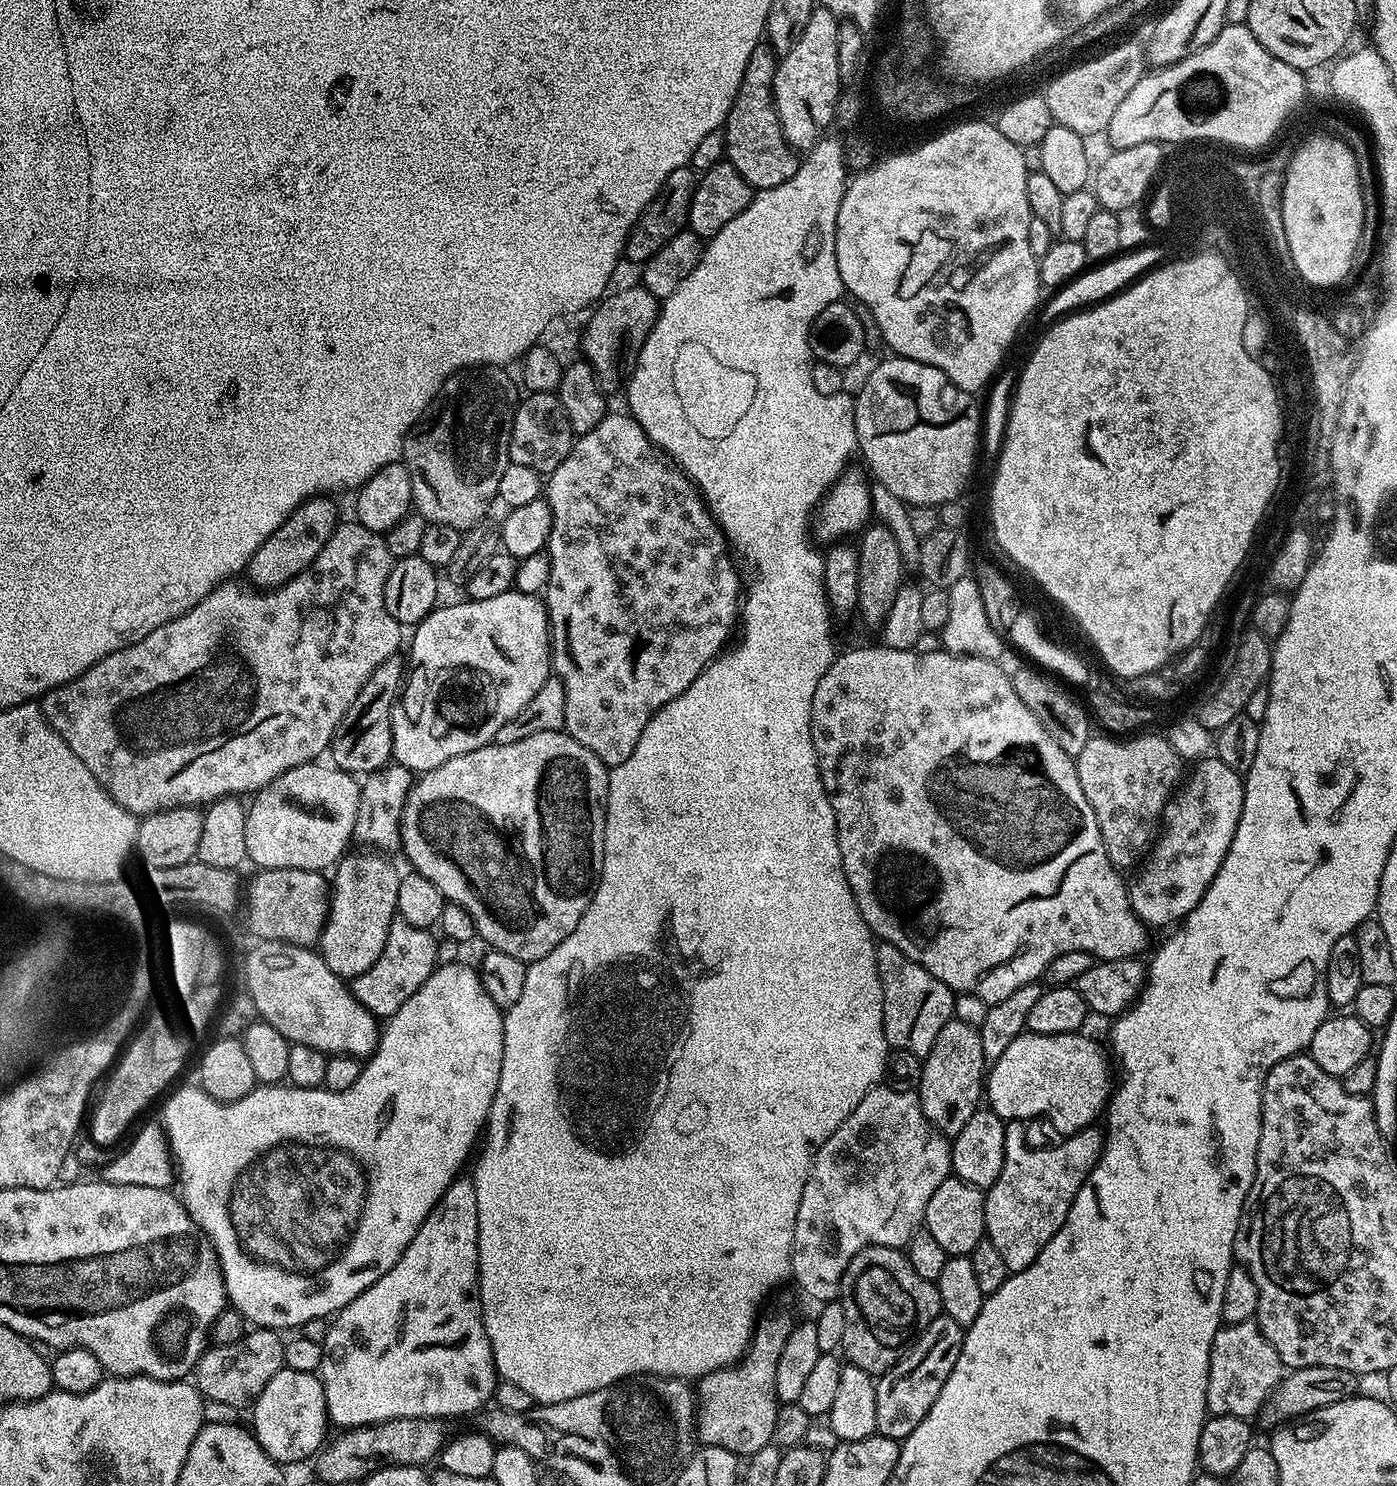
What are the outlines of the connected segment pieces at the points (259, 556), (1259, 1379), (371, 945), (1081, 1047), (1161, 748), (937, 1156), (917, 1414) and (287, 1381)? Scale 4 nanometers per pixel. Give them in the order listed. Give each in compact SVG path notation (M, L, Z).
M325 495L304 500L290 518L282 522L282 526L278 526L278 530L274 530L274 534L270 534L266 542L262 542L262 546L258 546L246 569L247 579L257 589L271 590L290 582L322 552L322 547L338 526L338 510L331 500L331 497Z
M1255 1319L1237 1324L1224 1324L1214 1334L1214 1342L1210 1346L1210 1378L1206 1382L1206 1402L1208 1410L1214 1416L1242 1416L1252 1418L1259 1413L1272 1392L1284 1379L1286 1369L1282 1358L1278 1358L1278 1350L1266 1342L1259 1324Z
M360 850L364 852L349 851L347 855L335 865L334 872L336 877L333 875L330 880L330 903L328 905L328 921L324 924L324 929L320 935L320 943L318 945L318 951L321 956L324 957L326 966L330 966L330 970L334 970L334 974L341 978L355 978L366 974L366 970L370 970L370 966L374 966L374 962L378 962L378 958L382 954L382 950L386 946L386 938L390 934L390 926L393 920L397 919L398 913L396 910L396 903L398 902L398 882L402 875L401 869L396 869L390 861L387 860L385 853L380 850Z
M1027 1030L1021 1032L1010 1046L1006 1046L1002 1058L991 1061L986 1072L986 1104L994 1114L1006 1122L1019 1120L1027 1122L1043 1118L1052 1125L1053 1133L1061 1137L1073 1136L1083 1128L1095 1125L1107 1109L1108 1098L1114 1091L1114 1072L1108 1069L1110 1056L1080 1032L1070 1034L1034 1034Z
M1133 734L1127 738L1099 735L1089 735L1086 746L1074 757L1076 773L1078 782L1082 782L1082 794L1086 794L1086 802L1090 802L1094 818L1098 818L1098 830L1110 862L1127 870L1131 864L1141 863L1161 827L1164 807L1181 783L1182 759L1164 734Z
M887 1086L871 1088L858 1102L858 1106L822 1142L812 1159L812 1169L802 1190L802 1202L798 1202L798 1214L792 1243L791 1279L808 1296L819 1302L837 1299L840 1295L840 1279L846 1266L863 1248L871 1244L887 1248L903 1249L910 1242L916 1229L924 1223L926 1205L934 1190L950 1179L952 1172L952 1146L926 1118L920 1109L916 1092L899 1092Z
M941 1314L926 1326L922 1335L916 1337L907 1354L876 1380L874 1418L879 1435L902 1442L914 1434L918 1422L922 1422L922 1418L930 1414L930 1406L938 1402L938 1394L942 1394L950 1370L954 1370L954 1362L958 1362L958 1354L962 1354L965 1331L954 1318Z
M281 1368L274 1378L270 1378L270 1382L266 1382L266 1390L262 1390L250 1411L250 1428L257 1442L265 1454L281 1466L300 1464L307 1456L315 1457L329 1435L330 1421L324 1401L324 1383L314 1372Z

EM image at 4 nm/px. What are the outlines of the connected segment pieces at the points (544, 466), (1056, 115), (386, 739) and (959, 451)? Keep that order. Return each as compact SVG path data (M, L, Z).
M528 392L517 403L514 422L510 430L508 458L518 466L530 466L530 470L551 474L570 454L574 433L562 410L562 402L556 392Z
M1120 44L1093 60L1084 60L1065 72L1060 72L1042 92L1046 106L1050 106L1050 114L1055 123L1074 130L1074 134L1091 138L1107 133L1110 118L1113 117L1123 98L1137 86L1146 73L1145 45Z
M400 654L386 658L386 662L366 678L366 686L358 690L358 698L350 702L350 710L346 710L332 736L330 760L335 767L353 774L371 774L380 771L393 759L392 711L398 707L405 679L406 660Z
M893 355L892 360L884 360L868 377L864 380L864 385L860 388L860 393L855 393L854 399L854 426L856 427L856 443L858 445L859 455L864 455L864 460L868 463L870 471L876 475L876 480L892 496L897 496L900 500L905 500L905 505L931 504L939 506L957 499L961 495L960 491L968 484L968 475L972 472L972 463L976 460L976 447L980 448L982 444L982 408L976 405L977 397L971 392L962 390L948 379L947 374L930 366L926 362L914 362L907 360L905 356Z

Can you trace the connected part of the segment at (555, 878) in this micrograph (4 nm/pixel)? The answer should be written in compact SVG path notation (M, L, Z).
M567 731L543 732L530 734L530 738L522 738L509 744L487 744L473 752L462 754L458 758L450 758L450 762L442 762L434 770L423 773L413 783L412 789L404 803L404 813L400 819L399 847L404 848L404 856L411 867L422 878L430 878L438 890L442 890L445 901L462 906L470 918L474 918L476 935L485 940L489 949L518 958L526 965L533 964L538 958L546 958L578 922L582 922L582 914L590 906L592 896L600 881L600 871L604 861L604 827L608 813L608 773L609 769L586 746L578 743Z

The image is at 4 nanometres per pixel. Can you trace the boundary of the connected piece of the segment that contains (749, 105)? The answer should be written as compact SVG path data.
M766 42L754 46L750 62L746 62L746 71L742 73L742 86L738 86L734 106L730 106L728 120L723 126L727 163L732 164L754 190L782 186L782 182L794 178L801 161L788 145L776 113L776 101L772 98L777 63L776 53Z

